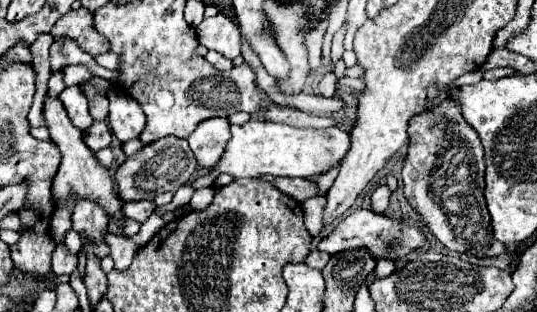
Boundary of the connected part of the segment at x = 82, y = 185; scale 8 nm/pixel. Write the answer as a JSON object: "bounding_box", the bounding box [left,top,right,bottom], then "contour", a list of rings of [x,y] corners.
{"bounding_box":[43,94,125,228],"contour":[[[45,94],[45,100],[43,100],[43,118],[45,118],[45,126],[51,132],[51,140],[57,144],[57,148],[59,148],[59,152],[63,156],[61,166],[59,166],[59,172],[55,174],[55,180],[53,180],[53,198],[55,200],[69,198],[69,196],[73,196],[75,200],[89,198],[89,200],[97,202],[107,212],[107,216],[111,216],[111,220],[119,228],[123,228],[125,226],[125,214],[121,210],[123,202],[121,202],[121,198],[117,198],[113,176],[109,174],[109,168],[105,168],[105,166],[101,166],[97,162],[97,158],[89,150],[89,146],[85,146],[83,132],[77,130],[69,122],[69,118],[65,114],[65,108],[61,106],[61,100],[59,98],[49,98],[49,94]]]}

